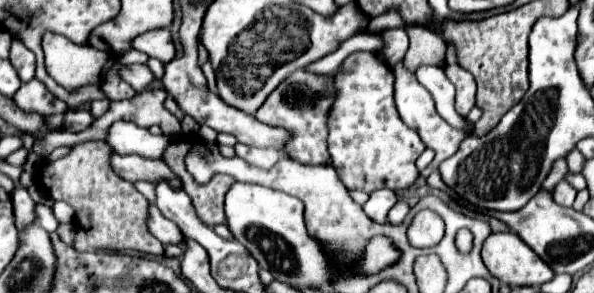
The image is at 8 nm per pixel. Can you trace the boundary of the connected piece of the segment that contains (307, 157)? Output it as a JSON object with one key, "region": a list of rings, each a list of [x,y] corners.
{"region":[[[298,70],[290,74],[272,94],[266,98],[266,102],[256,112],[256,118],[270,126],[282,126],[292,130],[294,138],[286,144],[286,152],[290,158],[304,162],[304,164],[328,164],[328,128],[326,118],[330,112],[334,100],[334,88],[332,88],[332,76],[318,76],[308,74],[306,70]]]}

